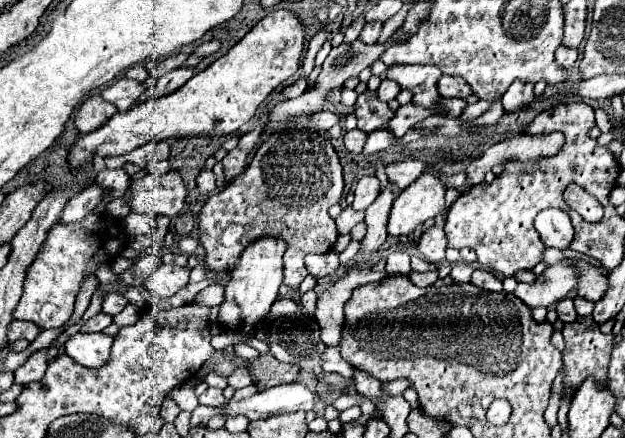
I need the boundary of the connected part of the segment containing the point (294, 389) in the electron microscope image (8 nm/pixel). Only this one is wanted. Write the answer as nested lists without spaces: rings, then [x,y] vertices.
[[[303,383],[277,385],[275,389],[265,389],[255,393],[251,399],[229,401],[221,407],[225,415],[247,415],[249,419],[267,419],[289,411],[311,411],[313,393]]]

